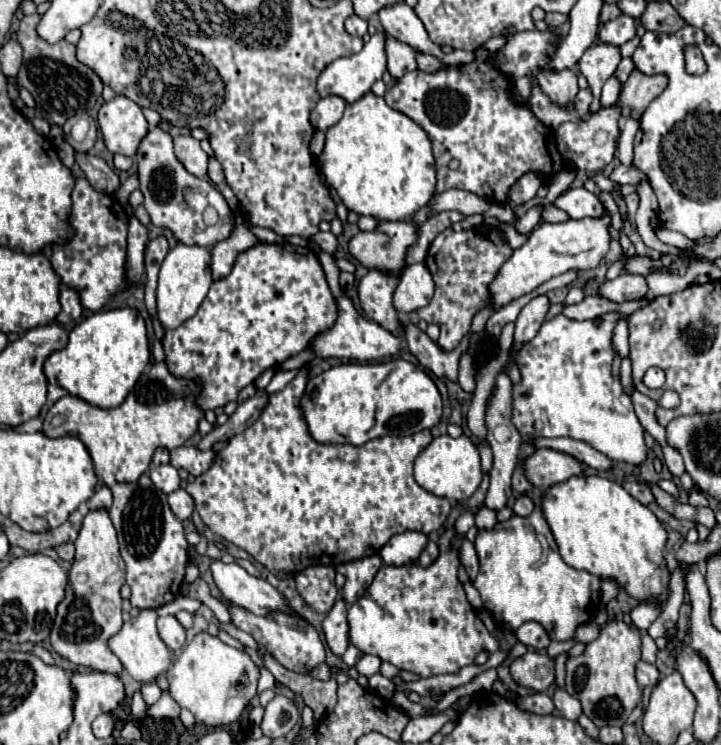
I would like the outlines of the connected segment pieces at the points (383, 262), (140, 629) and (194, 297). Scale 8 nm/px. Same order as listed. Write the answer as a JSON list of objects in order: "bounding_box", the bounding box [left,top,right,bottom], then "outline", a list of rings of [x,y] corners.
[{"bounding_box":[350,221,418,273],"outline":[[[382,221],[374,231],[360,231],[350,241],[350,253],[366,269],[382,269],[400,273],[404,255],[416,241],[418,227],[410,221]]]},{"bounding_box":[108,609,170,683],"outline":[[[142,609],[138,617],[132,617],[130,621],[126,621],[122,631],[116,633],[114,637],[110,637],[110,641],[108,641],[110,651],[122,661],[126,673],[140,683],[158,679],[170,667],[170,651],[156,631],[156,619],[158,619],[158,615],[154,609]]]},{"bounding_box":[156,243,212,329],"outline":[[[178,243],[164,259],[160,273],[158,273],[158,289],[156,289],[156,303],[158,303],[158,319],[164,329],[176,329],[184,321],[188,321],[204,301],[208,289],[212,285],[210,275],[210,251],[198,245],[184,245]]]}]

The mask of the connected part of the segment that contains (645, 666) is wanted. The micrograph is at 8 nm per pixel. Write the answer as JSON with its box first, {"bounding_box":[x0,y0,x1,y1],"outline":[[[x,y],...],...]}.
{"bounding_box":[636,661,658,687],"outline":[[[638,661],[636,663],[636,679],[640,687],[654,687],[658,683],[658,669],[652,663],[646,661]]]}

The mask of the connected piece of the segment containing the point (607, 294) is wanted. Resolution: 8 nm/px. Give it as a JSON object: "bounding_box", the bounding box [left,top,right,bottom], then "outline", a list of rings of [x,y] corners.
{"bounding_box":[598,273,648,303],"outline":[[[622,273],[616,279],[604,279],[598,285],[598,297],[608,299],[612,303],[640,299],[640,297],[644,297],[646,291],[648,291],[646,279],[634,277],[632,273]]]}

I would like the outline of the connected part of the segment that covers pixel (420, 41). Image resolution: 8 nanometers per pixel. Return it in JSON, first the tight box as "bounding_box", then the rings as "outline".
{"bounding_box":[380,3,474,63],"outline":[[[396,3],[390,9],[382,9],[380,13],[380,21],[384,31],[394,37],[396,41],[402,41],[406,45],[410,45],[412,49],[416,49],[418,53],[428,53],[438,57],[442,63],[468,63],[474,59],[472,53],[468,51],[454,51],[452,55],[446,55],[438,45],[434,45],[422,25],[422,21],[418,19],[418,15],[406,5],[406,3]]]}

